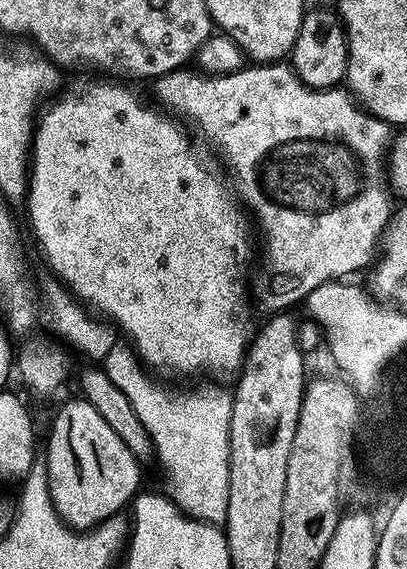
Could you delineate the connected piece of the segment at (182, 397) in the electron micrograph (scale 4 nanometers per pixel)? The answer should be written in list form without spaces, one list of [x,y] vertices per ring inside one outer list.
[[[122,343],[115,344],[102,361],[107,377],[126,395],[151,437],[153,454],[165,471],[169,498],[185,515],[223,524],[228,507],[231,394],[220,387],[172,393],[156,385],[140,366],[136,353]]]

